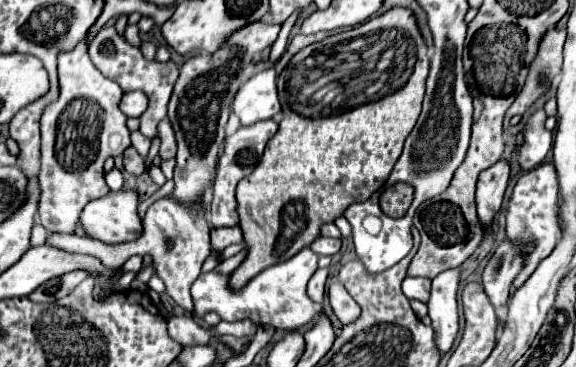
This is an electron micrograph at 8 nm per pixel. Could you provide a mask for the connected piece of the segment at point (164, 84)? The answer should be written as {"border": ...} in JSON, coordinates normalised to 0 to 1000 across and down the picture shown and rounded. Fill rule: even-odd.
{"border":[[[184,68],[177,74],[167,101],[160,106],[156,128],[153,128],[153,150],[163,172],[163,183],[184,204],[188,215],[201,221],[212,248],[250,248],[257,259],[259,283],[255,300],[243,316],[241,354],[253,373],[267,379],[274,373],[274,335],[288,319],[288,297],[292,297],[292,275],[295,275],[295,259],[299,259],[299,237],[309,215],[309,183],[292,166],[292,172],[267,172],[267,166],[257,166],[250,161],[250,150],[243,144],[240,128],[226,123],[212,95],[205,95],[201,74],[198,68]]]}

